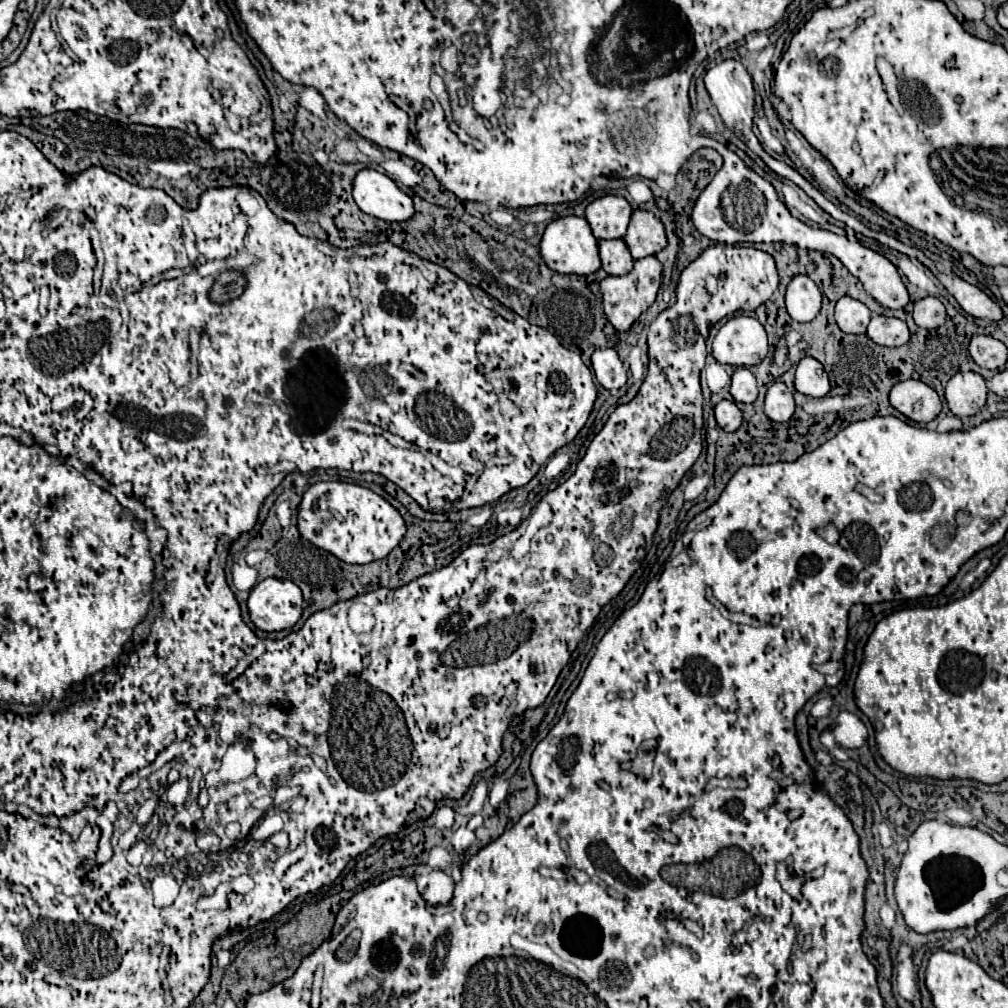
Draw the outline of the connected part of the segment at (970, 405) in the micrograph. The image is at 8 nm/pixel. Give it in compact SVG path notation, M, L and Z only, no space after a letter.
M974 371L956 373L944 389L946 403L956 417L978 413L986 405L986 393L988 389L984 377Z

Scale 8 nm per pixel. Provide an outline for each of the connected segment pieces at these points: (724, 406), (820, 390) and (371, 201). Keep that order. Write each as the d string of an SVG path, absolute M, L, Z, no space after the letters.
M720 401L714 407L716 413L716 421L724 431L736 431L742 425L742 413L740 409L734 405L734 401Z
M804 357L796 367L796 391L808 397L824 397L830 391L828 375L820 361L814 357Z
M362 169L352 181L356 205L382 221L406 221L414 215L412 199L398 185L376 169Z

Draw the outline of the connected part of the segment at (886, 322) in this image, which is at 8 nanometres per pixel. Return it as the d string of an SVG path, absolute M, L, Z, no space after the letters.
M874 315L868 325L868 337L886 347L900 347L908 343L910 331L908 325L896 317L886 317L886 315Z

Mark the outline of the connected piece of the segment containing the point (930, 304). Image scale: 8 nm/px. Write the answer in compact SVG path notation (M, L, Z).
M924 297L914 305L914 323L922 329L936 329L946 321L946 311L940 299Z

